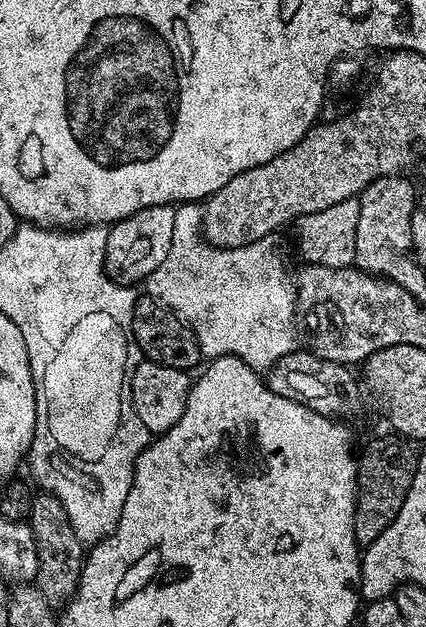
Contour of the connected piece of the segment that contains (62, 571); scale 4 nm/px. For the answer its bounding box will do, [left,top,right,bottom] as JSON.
[26,491,86,602]

